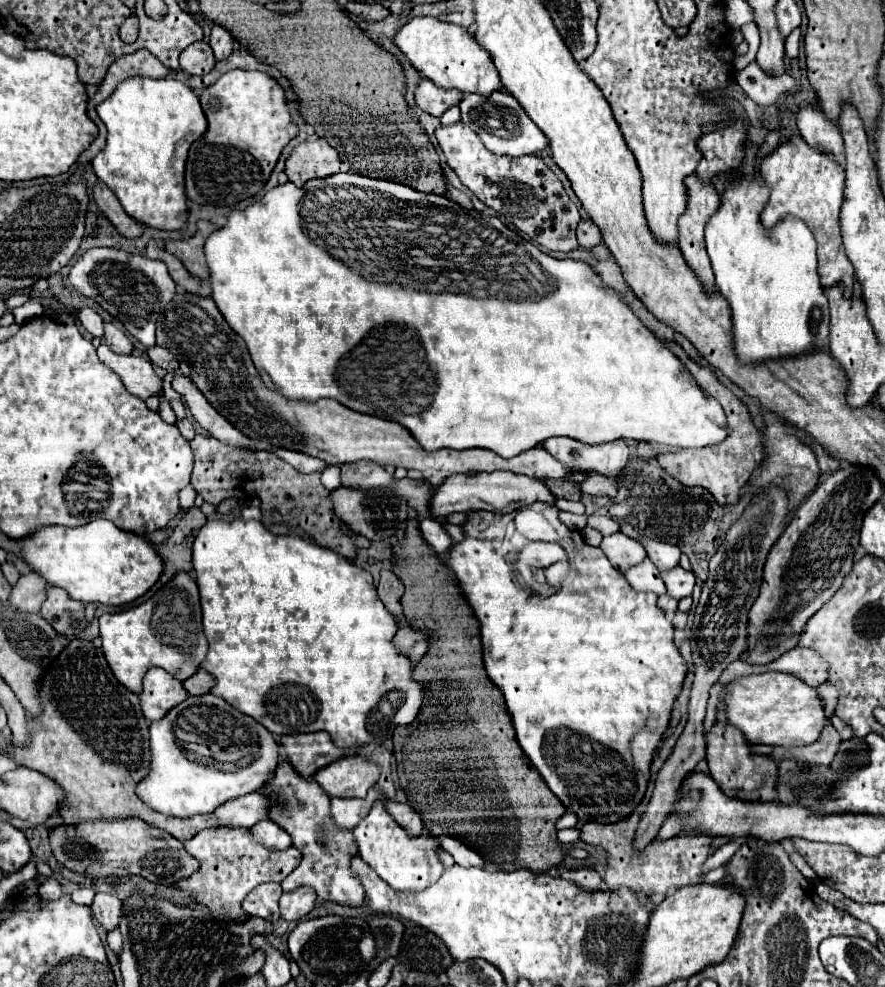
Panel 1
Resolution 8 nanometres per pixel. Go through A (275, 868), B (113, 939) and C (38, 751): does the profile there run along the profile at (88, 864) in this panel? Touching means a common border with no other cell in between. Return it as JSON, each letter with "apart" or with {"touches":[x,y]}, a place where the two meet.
{"A":{"touches":[191,856]},"B":"apart","C":{"touches":[128,817]}}

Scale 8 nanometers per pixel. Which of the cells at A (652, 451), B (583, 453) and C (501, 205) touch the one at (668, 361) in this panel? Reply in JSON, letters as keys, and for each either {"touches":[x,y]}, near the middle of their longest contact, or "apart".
{"A":{"touches":[659,443]},"B":{"touches":[582,441]},"C":{"touches":[508,224]}}

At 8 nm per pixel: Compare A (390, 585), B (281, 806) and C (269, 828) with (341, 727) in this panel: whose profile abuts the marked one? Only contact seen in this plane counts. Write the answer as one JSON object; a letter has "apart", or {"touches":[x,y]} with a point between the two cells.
{"A":{"touches":[382,602]},"B":"apart","C":"apart"}

